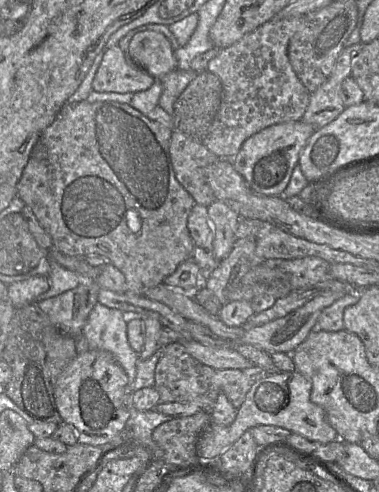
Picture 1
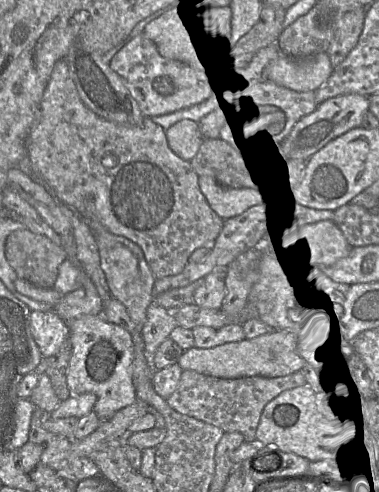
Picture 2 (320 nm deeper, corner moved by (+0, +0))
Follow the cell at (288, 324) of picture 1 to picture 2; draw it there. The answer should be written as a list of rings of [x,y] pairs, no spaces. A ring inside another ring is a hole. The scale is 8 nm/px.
[[[273,330],[253,339],[226,343],[210,349],[193,347],[183,352],[177,364],[182,370],[192,370],[221,379],[283,377],[298,372],[303,367],[302,361],[293,350],[292,337],[282,330]]]

